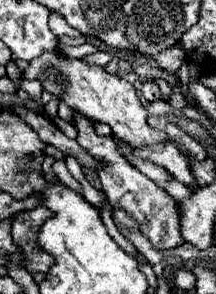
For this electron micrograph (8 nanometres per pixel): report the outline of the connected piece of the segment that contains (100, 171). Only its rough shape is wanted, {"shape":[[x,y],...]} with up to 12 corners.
{"shape":[[75,113],[113,207],[127,207],[157,249],[185,243],[179,205],[111,137]]}

